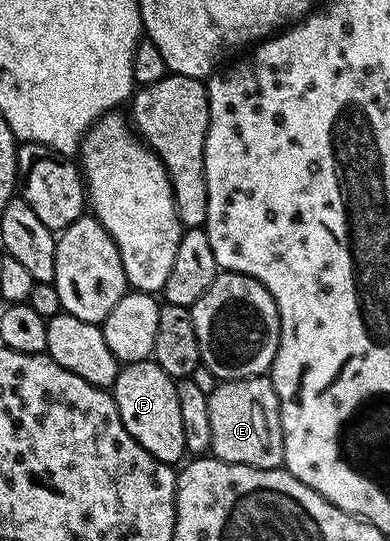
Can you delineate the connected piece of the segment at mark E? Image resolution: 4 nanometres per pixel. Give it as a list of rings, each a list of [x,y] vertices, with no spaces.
[[[269,378],[227,379],[206,396],[208,422],[212,424],[210,451],[225,463],[256,469],[279,470],[284,464],[284,437],[280,421],[280,401]]]

